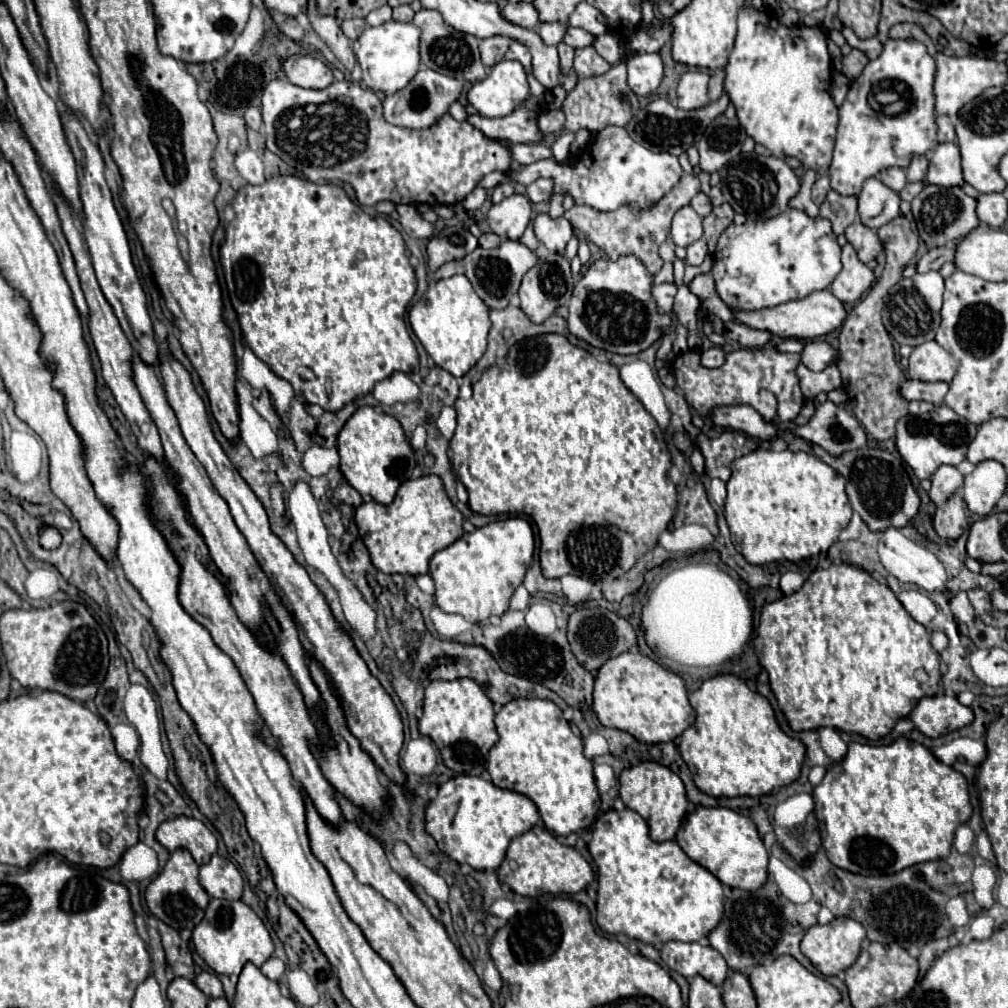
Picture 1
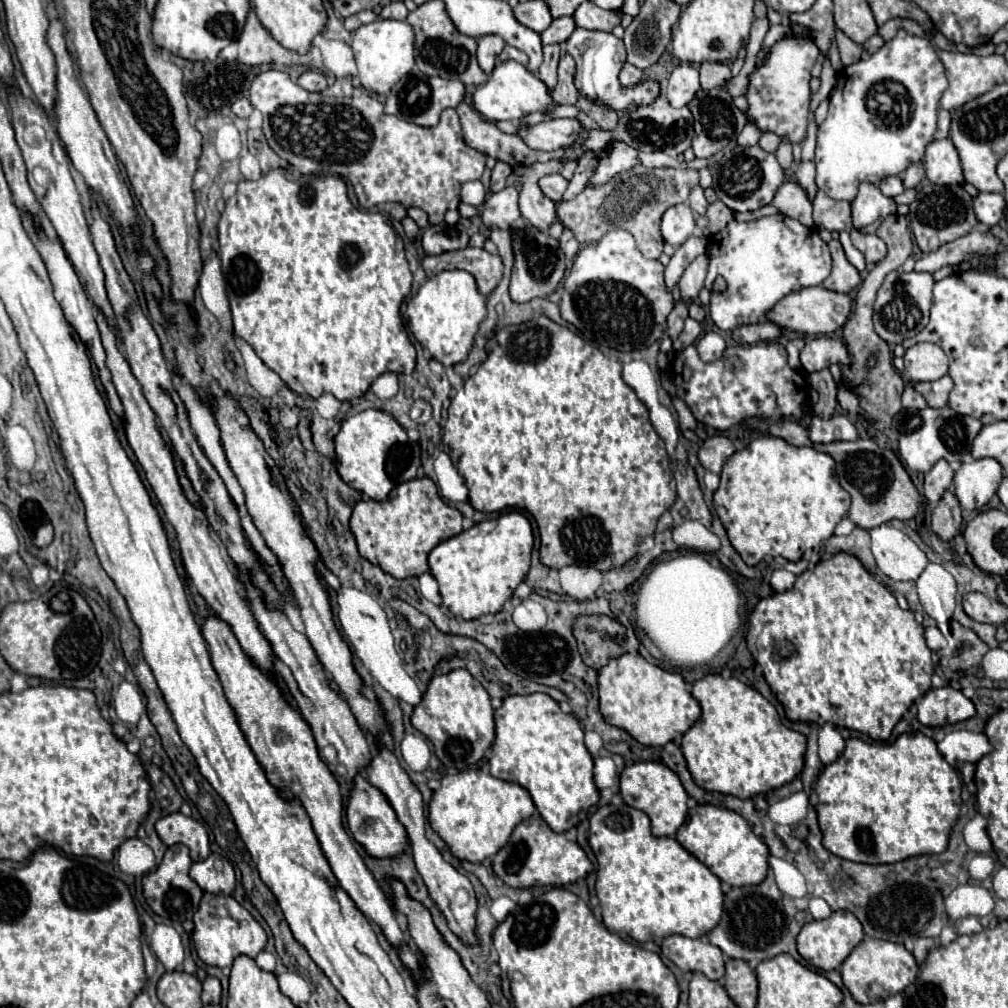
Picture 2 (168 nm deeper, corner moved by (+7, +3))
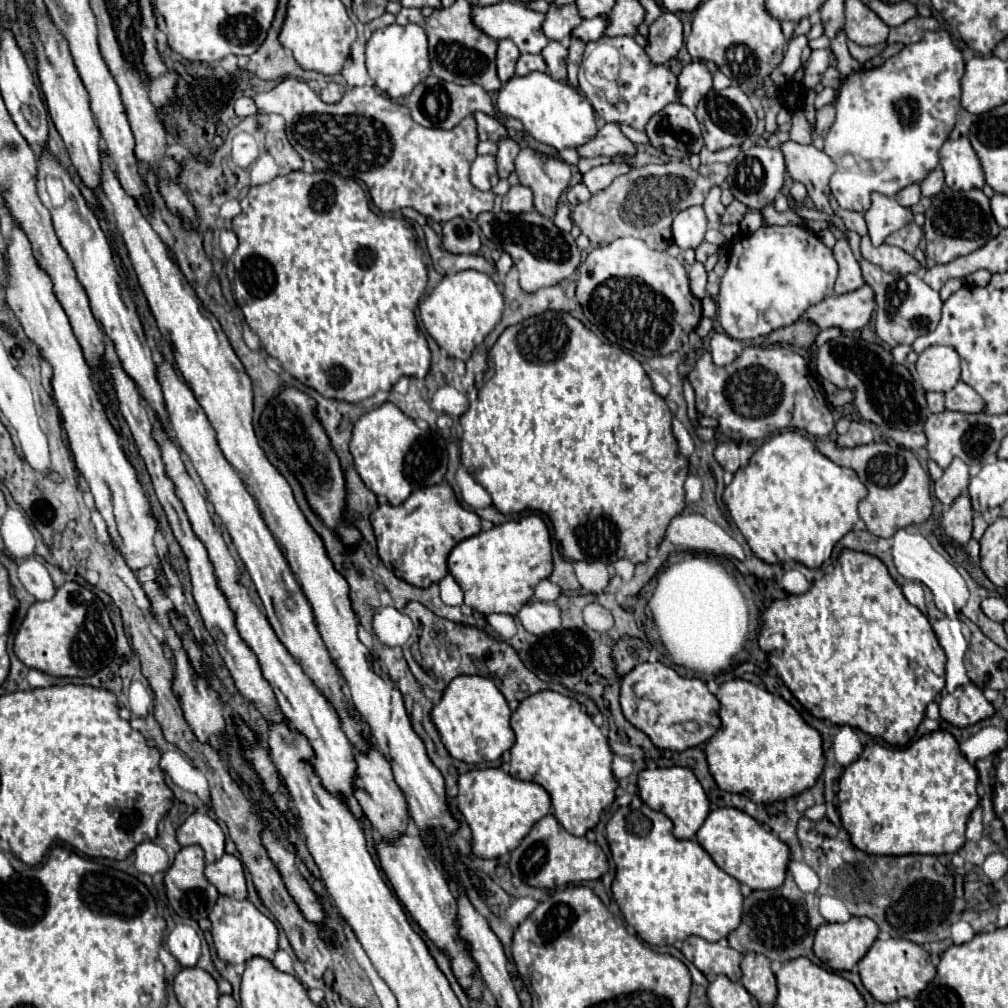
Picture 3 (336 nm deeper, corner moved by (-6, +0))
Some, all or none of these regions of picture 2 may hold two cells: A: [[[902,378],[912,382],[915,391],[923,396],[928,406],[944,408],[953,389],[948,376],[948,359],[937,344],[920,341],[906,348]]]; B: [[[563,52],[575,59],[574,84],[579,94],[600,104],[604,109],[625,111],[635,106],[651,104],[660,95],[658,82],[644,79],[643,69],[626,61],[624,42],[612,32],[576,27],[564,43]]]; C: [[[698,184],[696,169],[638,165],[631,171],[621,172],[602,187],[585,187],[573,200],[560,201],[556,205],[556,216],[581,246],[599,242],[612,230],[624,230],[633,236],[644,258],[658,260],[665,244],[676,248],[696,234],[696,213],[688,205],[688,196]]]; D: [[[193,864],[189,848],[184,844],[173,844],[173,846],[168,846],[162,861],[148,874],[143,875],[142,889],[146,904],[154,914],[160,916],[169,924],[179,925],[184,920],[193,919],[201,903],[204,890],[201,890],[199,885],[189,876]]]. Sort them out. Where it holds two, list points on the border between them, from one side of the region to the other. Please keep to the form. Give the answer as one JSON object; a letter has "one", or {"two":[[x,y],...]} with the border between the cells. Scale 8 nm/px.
{"A":{"two":[[947,375],[943,375],[939,379],[915,381],[913,383]]},"B":{"two":[[626,61],[619,68],[617,74],[620,84],[627,87],[643,79]]},"C":{"two":[[687,203],[679,202],[671,205],[662,214],[659,229],[665,243]]},"D":"one"}

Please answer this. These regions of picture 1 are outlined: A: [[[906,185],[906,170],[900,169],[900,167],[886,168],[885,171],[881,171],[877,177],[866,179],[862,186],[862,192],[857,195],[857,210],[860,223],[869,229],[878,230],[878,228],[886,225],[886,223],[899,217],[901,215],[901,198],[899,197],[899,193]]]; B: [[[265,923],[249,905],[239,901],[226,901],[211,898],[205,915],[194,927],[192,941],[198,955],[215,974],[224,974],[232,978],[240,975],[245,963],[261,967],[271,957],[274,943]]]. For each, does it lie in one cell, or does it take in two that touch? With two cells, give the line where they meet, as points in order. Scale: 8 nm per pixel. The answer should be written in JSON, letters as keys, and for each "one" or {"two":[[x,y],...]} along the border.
{"A":{"two":[[876,177],[887,186],[898,193]]},"B":"one"}

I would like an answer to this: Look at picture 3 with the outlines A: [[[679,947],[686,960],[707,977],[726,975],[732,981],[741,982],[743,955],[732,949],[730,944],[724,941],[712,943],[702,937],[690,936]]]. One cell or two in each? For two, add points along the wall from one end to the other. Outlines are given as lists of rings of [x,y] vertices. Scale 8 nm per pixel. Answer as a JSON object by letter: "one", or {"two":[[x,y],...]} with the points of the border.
{"A":"one"}

